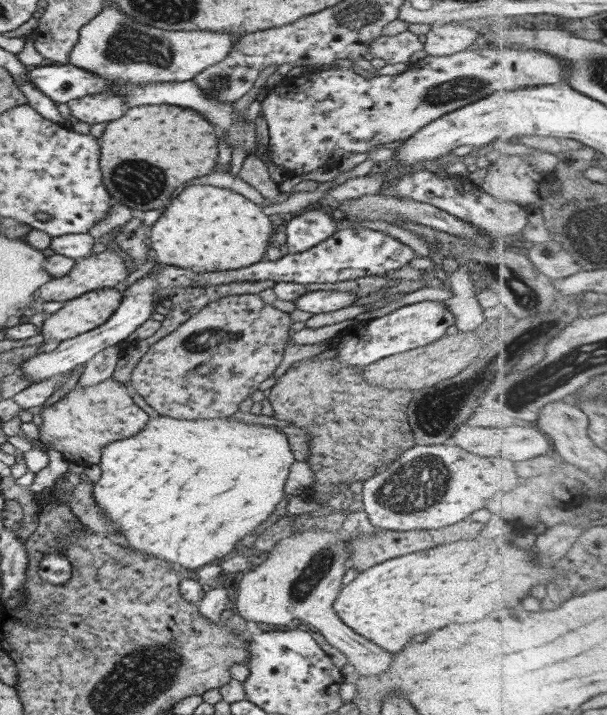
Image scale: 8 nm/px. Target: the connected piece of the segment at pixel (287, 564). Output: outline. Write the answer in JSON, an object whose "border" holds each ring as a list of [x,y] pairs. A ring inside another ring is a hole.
{"border":[[[308,529],[304,532],[284,536],[267,554],[260,565],[242,576],[236,598],[236,612],[244,621],[286,626],[300,620],[307,626],[318,629],[330,646],[346,656],[348,665],[354,666],[360,675],[378,676],[385,673],[392,664],[394,654],[382,651],[380,647],[356,634],[344,625],[336,611],[334,602],[342,588],[342,579],[349,569],[351,554],[347,549],[350,537],[340,531]]]}

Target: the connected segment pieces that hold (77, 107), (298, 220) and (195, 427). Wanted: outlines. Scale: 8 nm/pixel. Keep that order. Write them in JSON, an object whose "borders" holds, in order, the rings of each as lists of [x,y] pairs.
{"borders":[[[[104,91],[102,94],[74,99],[67,104],[70,108],[70,115],[86,125],[116,120],[128,110],[126,102],[120,96],[116,96],[114,91]]],[[[308,209],[288,223],[286,228],[288,239],[285,247],[288,247],[287,252],[290,254],[304,252],[330,239],[332,234],[336,234],[344,227],[346,227],[345,219],[335,221],[332,213],[326,213],[326,210]]],[[[160,416],[151,418],[138,434],[130,438],[111,442],[105,446],[99,462],[102,472],[99,480],[93,483],[91,493],[97,506],[101,508],[108,520],[115,526],[119,526],[121,536],[125,536],[125,542],[127,542],[127,544],[121,543],[124,547],[164,559],[173,563],[176,567],[183,566],[184,568],[195,570],[202,566],[205,569],[206,566],[210,565],[210,562],[230,554],[235,547],[240,547],[239,544],[242,538],[247,534],[251,534],[251,531],[262,524],[274,512],[276,505],[284,500],[284,483],[290,466],[292,466],[294,461],[296,460],[290,445],[288,445],[286,435],[281,431],[276,431],[276,429],[270,429],[264,425],[244,423],[243,421],[236,421],[236,419],[228,419],[228,417],[208,420],[186,420]]]]}

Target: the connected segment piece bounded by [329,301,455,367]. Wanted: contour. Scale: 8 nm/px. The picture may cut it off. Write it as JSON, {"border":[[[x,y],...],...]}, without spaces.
{"border":[[[421,301],[396,308],[390,314],[380,314],[380,318],[374,318],[368,324],[351,324],[332,338],[329,348],[336,350],[335,358],[345,365],[365,367],[382,358],[432,344],[446,335],[446,328],[453,324],[455,316],[444,303]]]}

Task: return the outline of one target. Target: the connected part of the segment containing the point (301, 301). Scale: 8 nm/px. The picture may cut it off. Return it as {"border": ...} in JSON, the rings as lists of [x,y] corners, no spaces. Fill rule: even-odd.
{"border":[[[317,290],[305,292],[294,301],[294,304],[298,310],[320,314],[320,312],[332,312],[346,308],[355,299],[354,293]]]}

